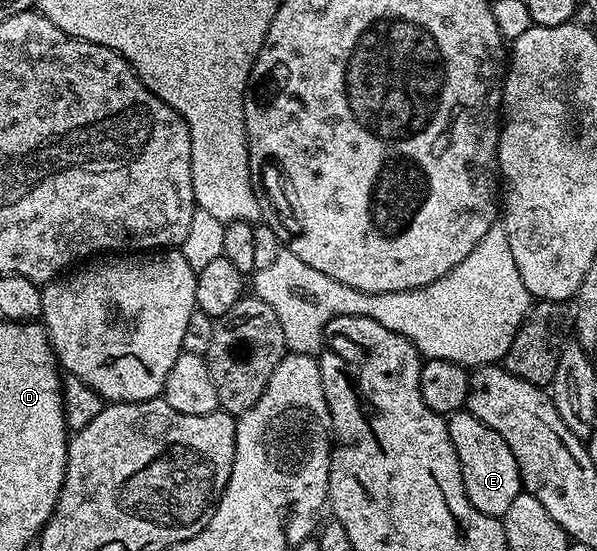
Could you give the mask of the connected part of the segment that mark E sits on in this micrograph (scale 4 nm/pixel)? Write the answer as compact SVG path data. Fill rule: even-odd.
M467 411L453 413L447 418L447 422L450 443L454 443L454 451L458 455L458 463L462 467L462 483L466 487L466 495L470 499L470 503L474 503L474 507L478 507L478 511L482 511L482 515L503 518L504 513L510 511L510 503L514 503L514 499L522 491L520 468L514 459L514 451L510 451L510 447L506 447L506 439L502 439L502 435L498 435L498 431L486 427L486 423L482 423L482 419L478 419L473 413Z

